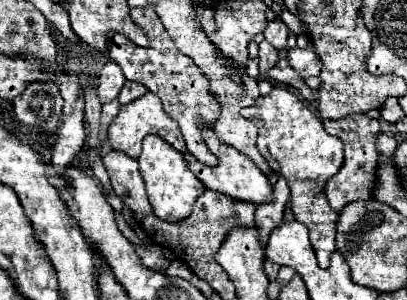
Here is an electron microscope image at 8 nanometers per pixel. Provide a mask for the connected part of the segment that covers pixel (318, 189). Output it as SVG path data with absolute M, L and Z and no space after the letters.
M274 86L272 92L260 96L254 106L242 108L242 116L258 126L258 150L268 160L270 168L286 178L290 186L291 208L295 220L308 226L318 266L328 268L330 254L336 250L334 236L338 212L328 206L324 186L342 166L342 142L330 136L322 128L322 120L284 86Z

